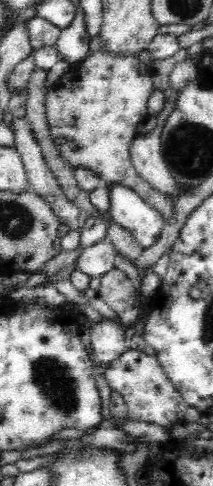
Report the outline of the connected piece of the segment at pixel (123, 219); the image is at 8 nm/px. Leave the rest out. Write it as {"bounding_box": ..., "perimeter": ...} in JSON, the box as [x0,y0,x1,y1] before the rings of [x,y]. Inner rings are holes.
{"bounding_box":[107,185,165,249],"perimeter":[[[107,185],[109,204],[107,215],[118,225],[126,228],[143,247],[157,249],[156,241],[165,223],[161,212],[150,207],[132,188]]]}

